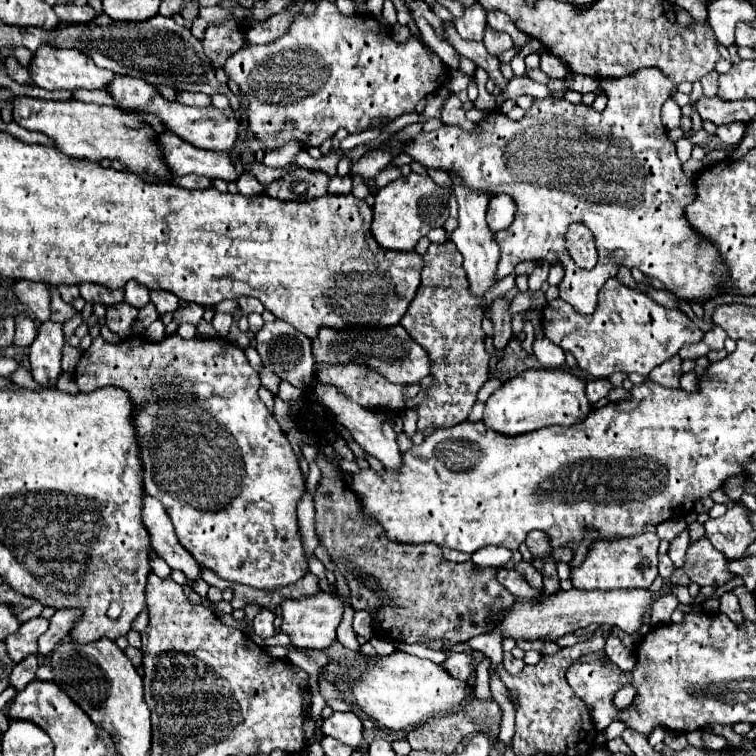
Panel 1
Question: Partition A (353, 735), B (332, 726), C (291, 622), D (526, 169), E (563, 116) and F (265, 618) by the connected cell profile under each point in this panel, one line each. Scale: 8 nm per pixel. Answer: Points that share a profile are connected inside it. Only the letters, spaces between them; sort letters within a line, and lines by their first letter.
A B
C
D E
F

